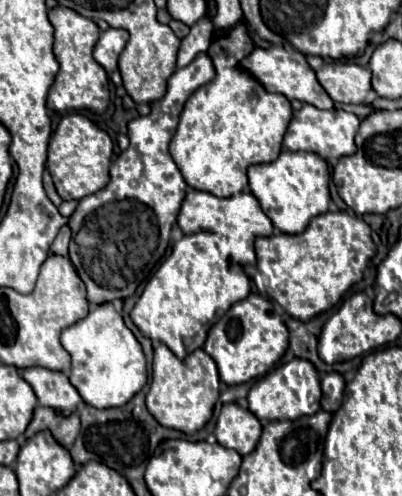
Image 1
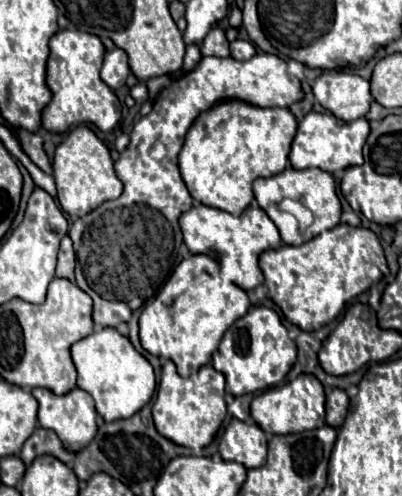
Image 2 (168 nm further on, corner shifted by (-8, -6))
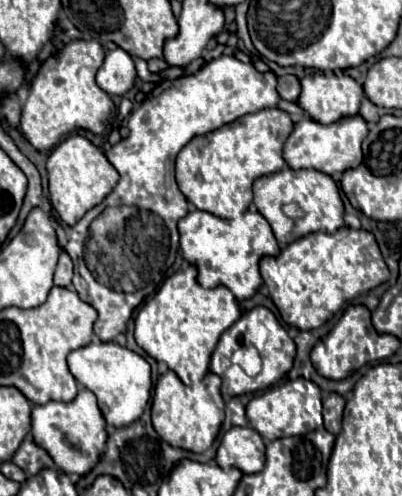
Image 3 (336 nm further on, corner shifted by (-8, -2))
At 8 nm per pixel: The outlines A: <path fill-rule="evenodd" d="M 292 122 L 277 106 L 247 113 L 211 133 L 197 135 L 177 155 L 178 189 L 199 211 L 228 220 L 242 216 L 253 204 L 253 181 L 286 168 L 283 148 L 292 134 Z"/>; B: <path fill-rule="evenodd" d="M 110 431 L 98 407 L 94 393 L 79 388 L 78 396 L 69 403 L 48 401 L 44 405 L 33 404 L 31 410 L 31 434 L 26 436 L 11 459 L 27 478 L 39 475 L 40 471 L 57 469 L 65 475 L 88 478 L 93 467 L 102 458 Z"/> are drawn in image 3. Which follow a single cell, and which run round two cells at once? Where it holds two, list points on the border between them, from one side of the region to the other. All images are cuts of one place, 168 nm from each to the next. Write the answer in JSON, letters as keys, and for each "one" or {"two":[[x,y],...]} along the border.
{"A":"one","B":{"two":[[30,435],[30,438],[50,457],[55,468]]}}

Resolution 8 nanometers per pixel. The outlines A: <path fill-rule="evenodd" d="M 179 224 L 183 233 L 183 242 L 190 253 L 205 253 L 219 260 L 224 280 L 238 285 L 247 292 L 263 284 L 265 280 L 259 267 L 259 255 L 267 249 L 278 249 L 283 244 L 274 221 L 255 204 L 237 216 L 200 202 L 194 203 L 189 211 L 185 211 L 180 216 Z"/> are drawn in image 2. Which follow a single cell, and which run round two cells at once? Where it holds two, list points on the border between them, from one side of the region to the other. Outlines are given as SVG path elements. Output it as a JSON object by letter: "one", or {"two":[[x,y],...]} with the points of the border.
{"A":"one"}

